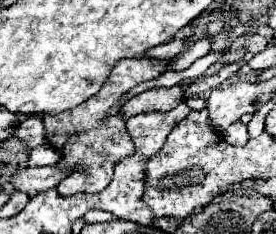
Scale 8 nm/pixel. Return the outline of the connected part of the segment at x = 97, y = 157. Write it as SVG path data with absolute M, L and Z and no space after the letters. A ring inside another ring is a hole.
M147 57L123 59L123 61L115 63L115 67L109 73L109 79L101 85L99 93L95 93L93 97L83 101L79 107L75 107L71 111L63 111L59 115L43 115L45 139L63 157L57 163L57 167L71 171L59 183L59 193L63 197L69 197L75 193L91 193L93 195L93 193L103 191L109 185L111 175L113 175L113 165L119 159L131 155L133 143L125 131L125 123L123 123L121 113L107 117L107 111L117 101L121 101L121 97L131 87L135 87L141 81L149 81L149 79L159 77L167 67L169 67L169 61L165 61L165 59L147 59ZM103 117L107 117L107 119L103 119Z

